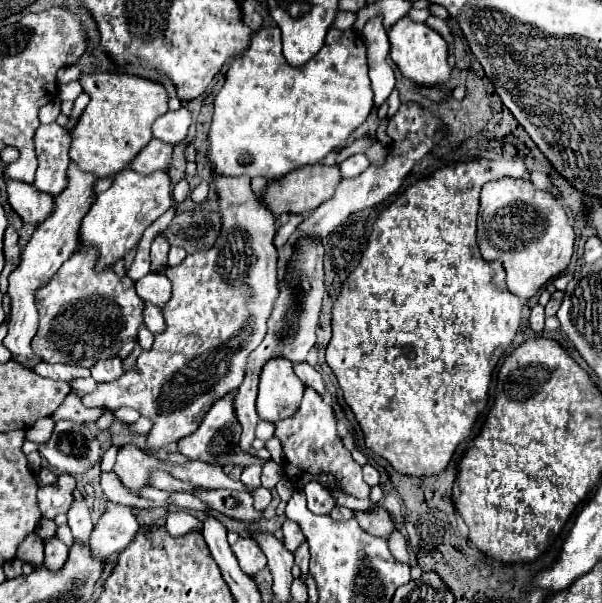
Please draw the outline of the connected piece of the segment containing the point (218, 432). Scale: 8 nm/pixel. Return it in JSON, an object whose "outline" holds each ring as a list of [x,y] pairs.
{"outline":[[[231,392],[231,396],[227,396],[227,400],[219,400],[219,404],[213,404],[211,412],[207,412],[207,416],[203,418],[203,424],[199,426],[199,430],[177,442],[177,450],[183,456],[187,456],[189,460],[219,464],[221,468],[225,468],[225,466],[245,468],[249,464],[249,454],[243,454],[241,448],[239,448],[241,428],[239,428],[239,422],[235,420],[235,414],[233,414],[233,408],[231,408],[233,396],[235,396],[235,392]]]}

